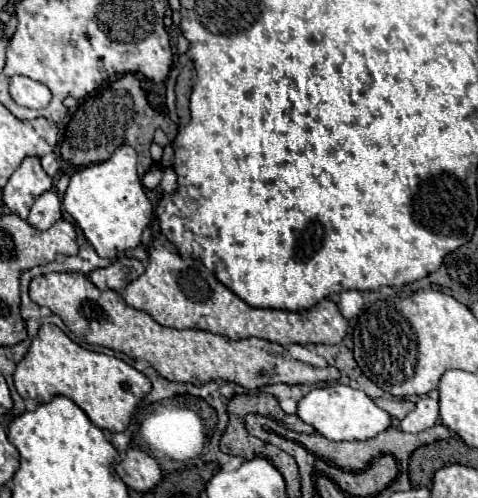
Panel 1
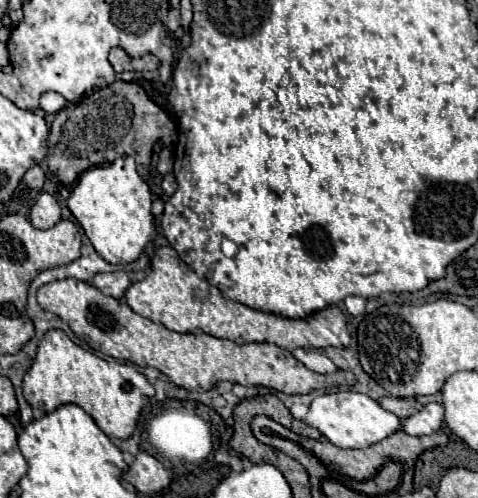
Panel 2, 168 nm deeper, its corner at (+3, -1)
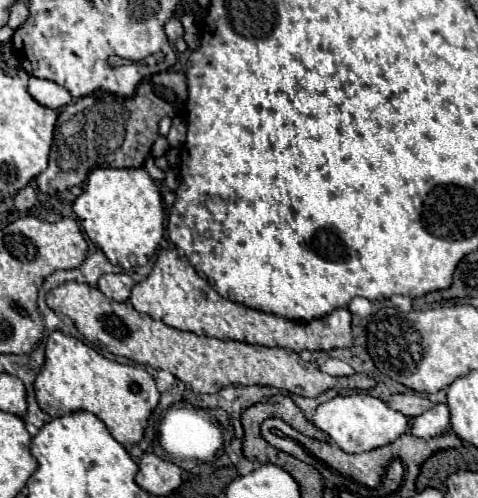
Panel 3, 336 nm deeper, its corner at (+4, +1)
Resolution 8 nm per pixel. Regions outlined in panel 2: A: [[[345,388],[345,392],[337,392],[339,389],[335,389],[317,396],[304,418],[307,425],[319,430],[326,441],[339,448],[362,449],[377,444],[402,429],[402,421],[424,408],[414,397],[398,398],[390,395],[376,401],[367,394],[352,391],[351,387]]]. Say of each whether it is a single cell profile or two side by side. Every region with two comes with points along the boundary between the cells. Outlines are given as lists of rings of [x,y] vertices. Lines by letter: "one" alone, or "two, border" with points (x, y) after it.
A: two, border (378, 401), (382, 407), (391, 411), (402, 420)

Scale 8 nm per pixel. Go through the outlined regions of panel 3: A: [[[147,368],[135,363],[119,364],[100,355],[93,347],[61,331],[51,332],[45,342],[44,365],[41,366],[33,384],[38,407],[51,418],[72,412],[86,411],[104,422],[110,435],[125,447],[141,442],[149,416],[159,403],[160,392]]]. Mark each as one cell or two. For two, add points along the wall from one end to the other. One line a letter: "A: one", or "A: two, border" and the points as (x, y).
A: one

